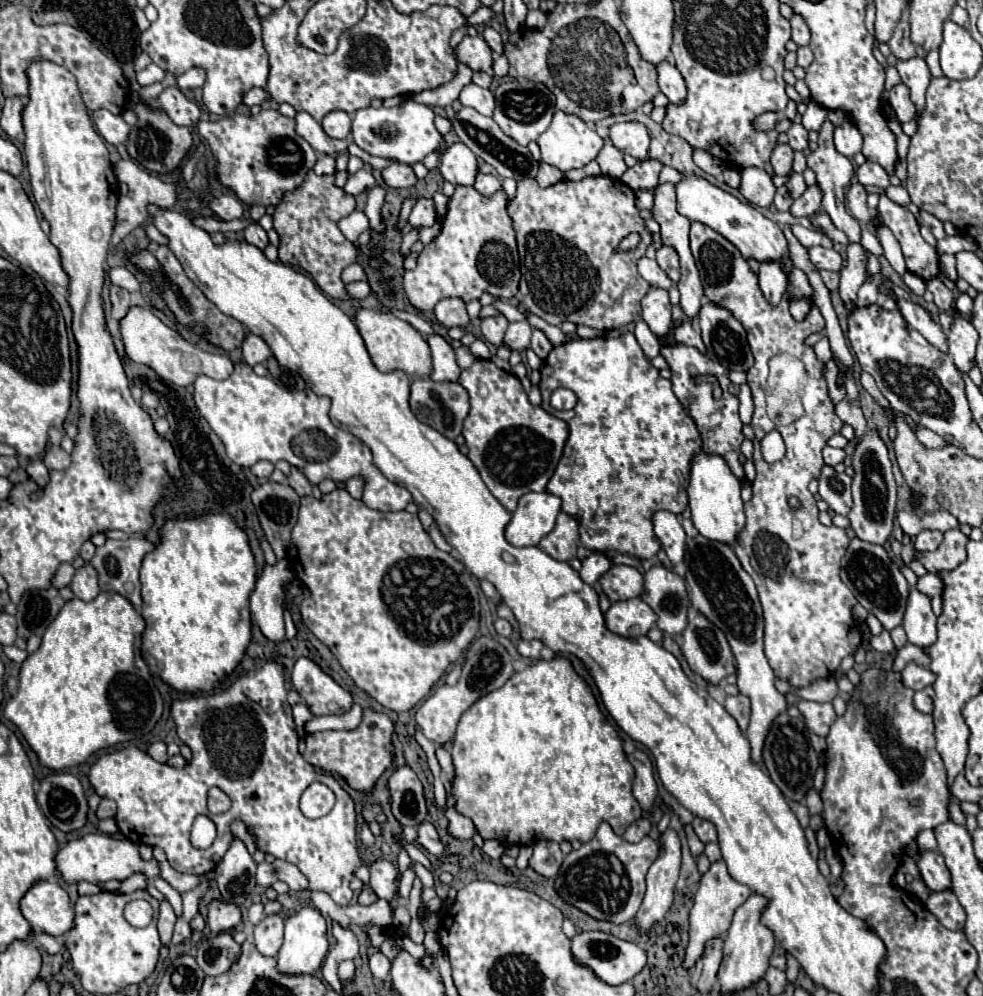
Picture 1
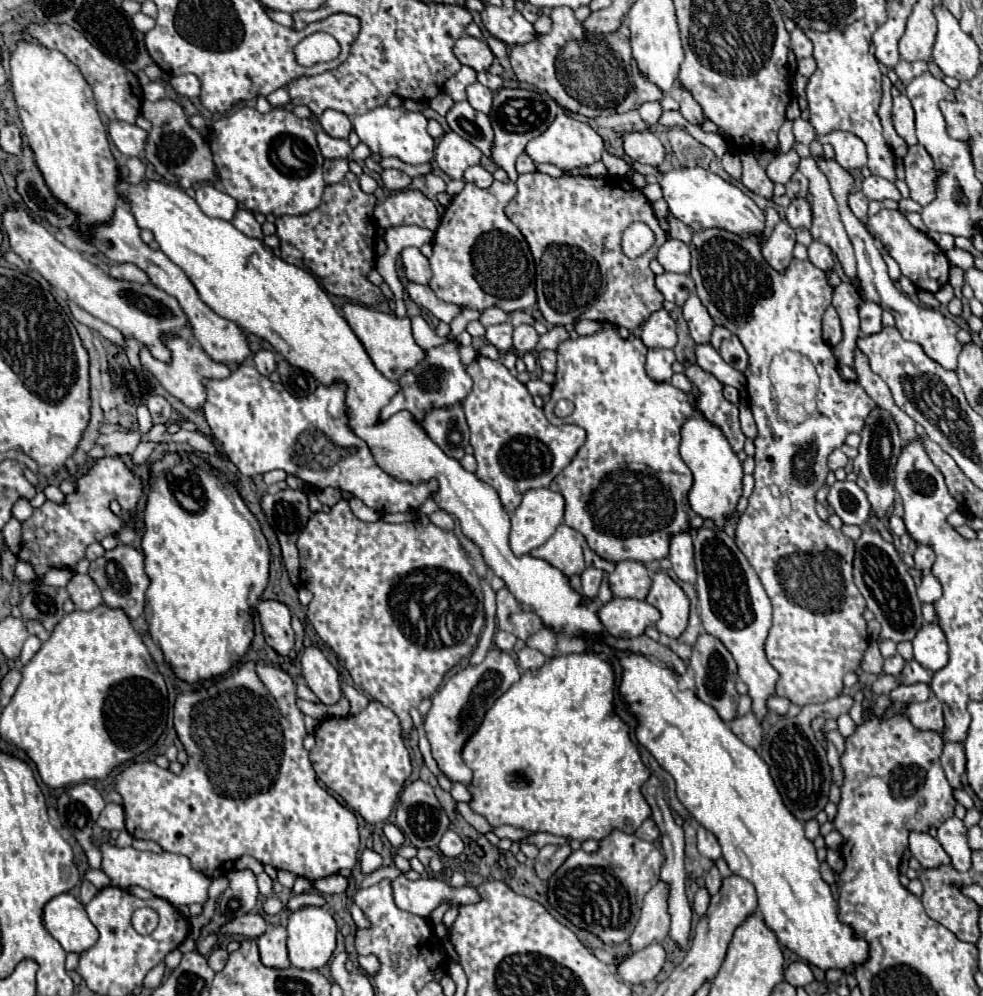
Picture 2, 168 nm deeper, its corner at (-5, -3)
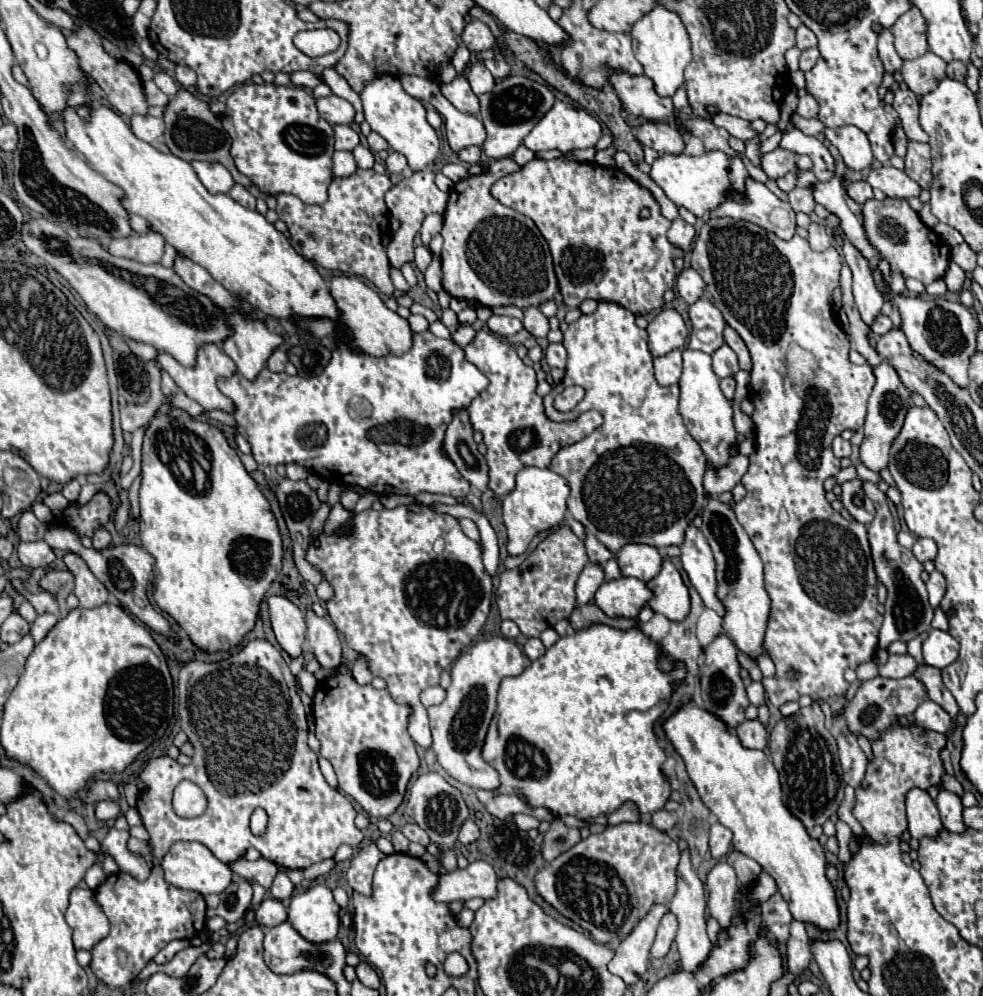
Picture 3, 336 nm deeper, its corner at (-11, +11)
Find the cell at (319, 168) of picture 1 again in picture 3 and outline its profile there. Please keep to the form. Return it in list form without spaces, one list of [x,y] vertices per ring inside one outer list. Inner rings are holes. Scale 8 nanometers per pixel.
[[[335,152],[333,154],[333,176],[351,176],[355,174],[357,164],[351,152]]]

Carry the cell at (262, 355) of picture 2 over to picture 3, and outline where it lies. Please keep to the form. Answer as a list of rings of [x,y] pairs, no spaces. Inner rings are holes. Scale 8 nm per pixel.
[[[279,348],[273,350],[273,354],[267,360],[267,368],[273,370],[273,372],[283,372],[285,364],[287,364],[287,354],[283,350],[279,350]]]

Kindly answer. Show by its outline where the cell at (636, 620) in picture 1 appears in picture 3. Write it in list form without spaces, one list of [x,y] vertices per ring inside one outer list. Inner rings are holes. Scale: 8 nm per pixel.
[[[619,578],[603,582],[595,594],[595,604],[611,618],[637,618],[641,608],[653,598],[653,592],[637,578]]]

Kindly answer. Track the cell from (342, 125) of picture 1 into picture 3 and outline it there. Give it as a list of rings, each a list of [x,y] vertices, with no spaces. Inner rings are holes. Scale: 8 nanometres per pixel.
[[[335,94],[319,98],[317,110],[329,124],[351,124],[353,116],[355,116],[353,106]]]

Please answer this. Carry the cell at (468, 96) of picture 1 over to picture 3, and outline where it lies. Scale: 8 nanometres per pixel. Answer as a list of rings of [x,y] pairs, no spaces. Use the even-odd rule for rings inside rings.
[[[473,62],[465,76],[467,76],[467,80],[469,80],[469,84],[471,84],[471,88],[473,88],[473,92],[477,96],[491,92],[493,86],[495,86],[495,80],[493,80],[491,72],[483,64],[479,64],[479,62]]]

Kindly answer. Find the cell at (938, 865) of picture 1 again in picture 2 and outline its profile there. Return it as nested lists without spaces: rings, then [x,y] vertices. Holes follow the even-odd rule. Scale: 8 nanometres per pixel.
[[[911,832],[909,834],[909,850],[919,860],[923,868],[935,868],[943,864],[951,864],[943,846],[927,832]]]

